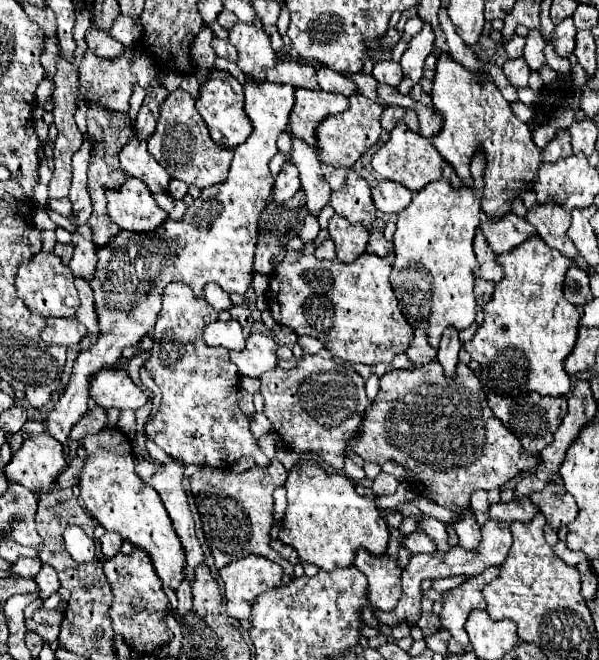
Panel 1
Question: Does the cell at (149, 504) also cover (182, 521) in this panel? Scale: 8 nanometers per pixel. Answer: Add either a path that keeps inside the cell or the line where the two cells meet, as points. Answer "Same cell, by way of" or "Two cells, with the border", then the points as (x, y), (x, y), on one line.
Two cells, with the border (146, 482), (159, 494), (160, 500), (163, 502), (168, 516), (171, 518), (175, 533), (179, 536), (180, 544), (182, 544), (186, 553), (186, 561)

